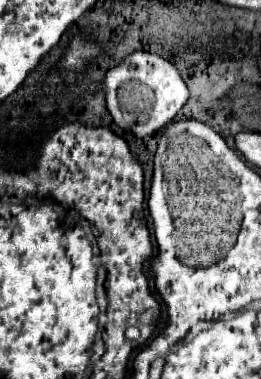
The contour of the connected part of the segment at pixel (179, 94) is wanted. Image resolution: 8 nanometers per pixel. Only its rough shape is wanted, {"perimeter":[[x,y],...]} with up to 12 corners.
{"perimeter":[[128,54],[106,72],[114,122],[140,138],[188,100],[160,54]]}

